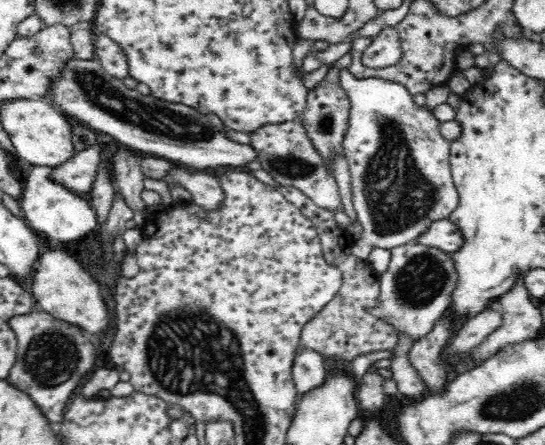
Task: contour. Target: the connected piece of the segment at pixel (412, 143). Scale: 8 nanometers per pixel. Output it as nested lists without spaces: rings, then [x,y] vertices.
[[[347,67],[340,68],[339,79],[351,100],[348,130],[342,144],[351,176],[352,200],[362,227],[361,235],[353,240],[351,252],[367,261],[368,255],[377,248],[391,250],[415,242],[434,221],[450,219],[458,206],[460,195],[450,170],[450,142],[441,136],[439,120],[430,113],[430,108],[447,103],[450,88],[443,85],[430,89],[426,93],[427,105],[417,109],[414,96],[399,82],[377,76],[355,78]]]

